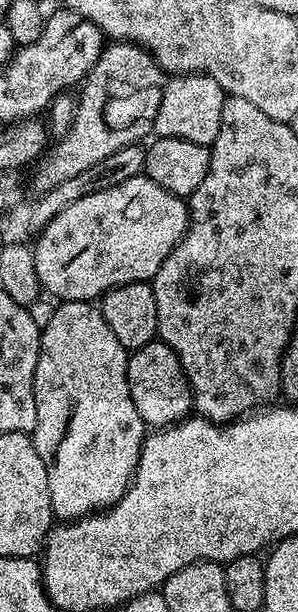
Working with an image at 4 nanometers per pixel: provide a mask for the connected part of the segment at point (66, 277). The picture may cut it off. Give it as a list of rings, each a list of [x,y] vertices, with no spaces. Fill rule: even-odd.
[[[138,175],[118,186],[100,188],[97,192],[83,196],[39,229],[40,237],[32,248],[34,266],[38,266],[41,289],[57,301],[87,300],[95,301],[103,297],[111,288],[123,284],[143,284],[150,282],[158,274],[162,262],[178,246],[186,234],[190,223],[187,203],[181,197],[162,190],[158,182],[146,175]]]

